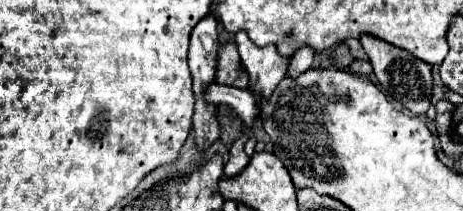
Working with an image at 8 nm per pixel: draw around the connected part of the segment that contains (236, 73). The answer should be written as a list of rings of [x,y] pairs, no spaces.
[[[235,43],[221,47],[221,55],[219,55],[219,63],[217,63],[217,83],[229,85],[229,87],[239,87],[239,89],[245,89],[249,85],[247,73],[241,67]]]

